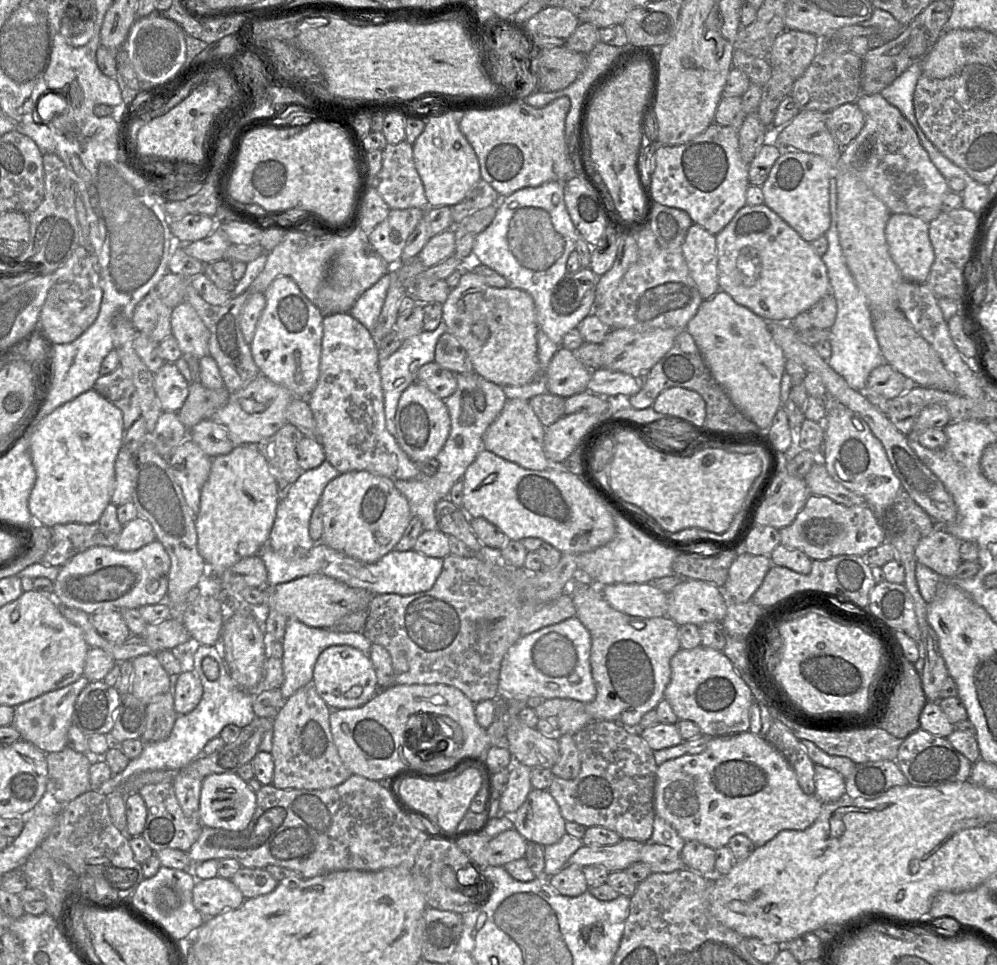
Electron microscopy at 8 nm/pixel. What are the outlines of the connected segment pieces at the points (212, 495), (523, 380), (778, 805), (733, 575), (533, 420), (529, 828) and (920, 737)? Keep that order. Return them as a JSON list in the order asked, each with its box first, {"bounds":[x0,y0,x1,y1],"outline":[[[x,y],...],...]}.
[{"bounds":[195,444,279,577],"outline":[[[257,444],[238,445],[230,453],[212,459],[209,477],[201,489],[200,509],[195,516],[198,550],[207,564],[208,576],[219,577],[243,558],[258,554],[267,546],[279,501],[275,478]]]},{"bounds":[443,270,539,386],"outline":[[[464,270],[460,282],[443,305],[443,319],[451,333],[466,350],[474,372],[486,380],[504,386],[531,383],[539,370],[537,323],[534,300],[517,288],[487,285],[472,270]]]},{"bounds":[654,730,823,850],"outline":[[[749,730],[737,734],[712,737],[703,752],[699,754],[686,753],[659,765],[656,771],[654,803],[656,815],[669,823],[685,842],[697,841],[713,850],[727,846],[729,840],[737,834],[743,834],[748,837],[757,848],[766,844],[783,830],[805,830],[814,823],[823,805],[814,794],[809,795],[803,792],[798,784],[794,770],[785,757],[764,736],[754,735]]]},{"bounds":[719,552,771,607],"outline":[[[739,552],[728,570],[726,582],[719,587],[727,597],[727,607],[728,600],[735,603],[751,600],[771,566],[769,556]]]},{"bounds":[483,399,550,471],"outline":[[[507,399],[501,413],[485,432],[483,441],[485,449],[497,456],[528,470],[542,471],[550,468],[543,449],[545,430],[528,401]]]},{"bounds":[513,789,566,846],"outline":[[[534,789],[513,814],[514,828],[527,842],[548,846],[566,833],[566,821],[548,790]]]},{"bounds":[895,728,973,787],"outline":[[[921,728],[904,739],[895,762],[908,784],[918,787],[968,781],[973,767],[968,758],[956,750],[947,738],[933,735]]]}]

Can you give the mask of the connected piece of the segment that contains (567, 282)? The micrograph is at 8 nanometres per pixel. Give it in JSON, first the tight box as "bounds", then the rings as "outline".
{"bounds":[551,268,599,315],"outline":[[[590,268],[567,272],[554,288],[551,299],[553,310],[560,315],[573,313],[586,293],[595,289],[599,277]]]}

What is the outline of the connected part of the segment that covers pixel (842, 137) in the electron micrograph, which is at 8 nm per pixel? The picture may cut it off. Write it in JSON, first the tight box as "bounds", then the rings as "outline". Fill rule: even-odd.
{"bounds":[826,102,864,148],"outline":[[[856,102],[845,103],[826,113],[826,126],[836,143],[844,148],[861,131],[864,116]]]}

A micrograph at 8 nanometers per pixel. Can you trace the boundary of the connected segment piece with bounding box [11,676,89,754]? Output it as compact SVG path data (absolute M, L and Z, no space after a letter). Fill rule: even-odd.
M81 676L77 681L57 690L53 690L14 707L13 725L21 739L33 744L45 754L60 752L67 746L67 732L73 724L74 706L81 691L89 681Z

